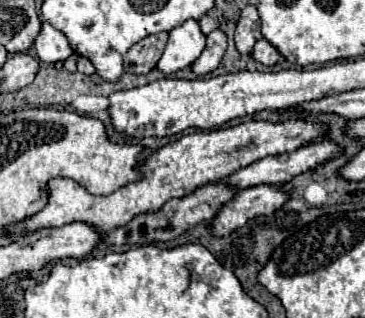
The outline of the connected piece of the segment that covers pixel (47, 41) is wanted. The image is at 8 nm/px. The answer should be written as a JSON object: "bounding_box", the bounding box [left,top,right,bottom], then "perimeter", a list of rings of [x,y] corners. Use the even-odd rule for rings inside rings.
{"bounding_box":[35,21,73,63],"perimeter":[[[43,21],[41,25],[41,31],[35,39],[35,49],[37,49],[37,57],[43,63],[65,61],[67,57],[73,55],[67,37],[63,37],[63,33],[59,33],[59,29],[55,29],[53,25],[47,25],[47,21]]]}

